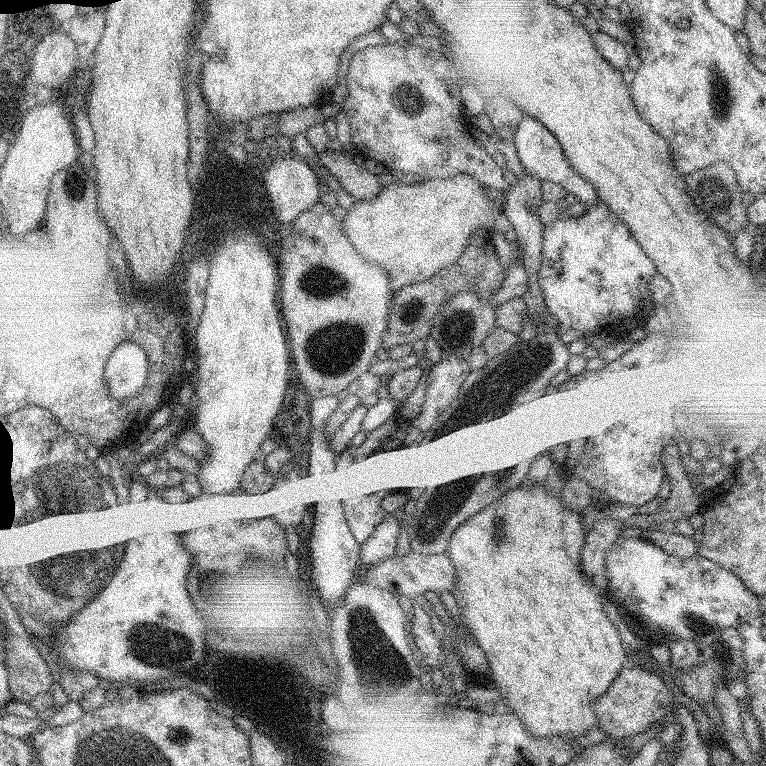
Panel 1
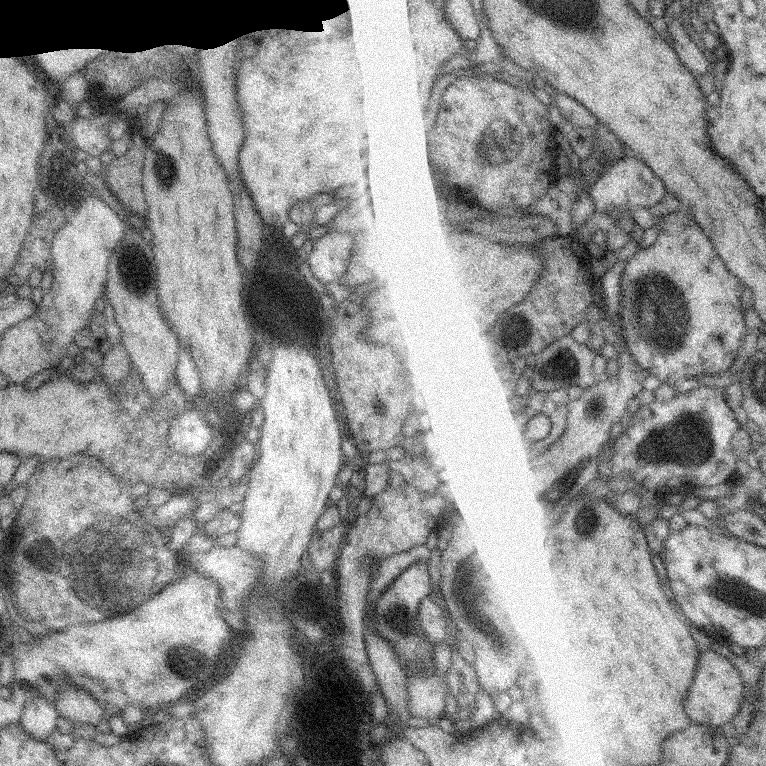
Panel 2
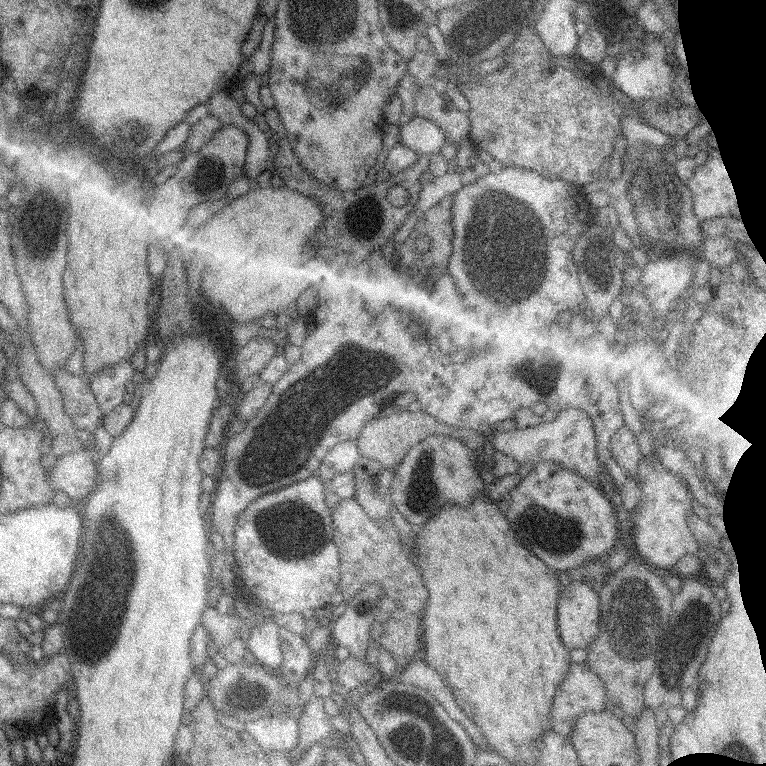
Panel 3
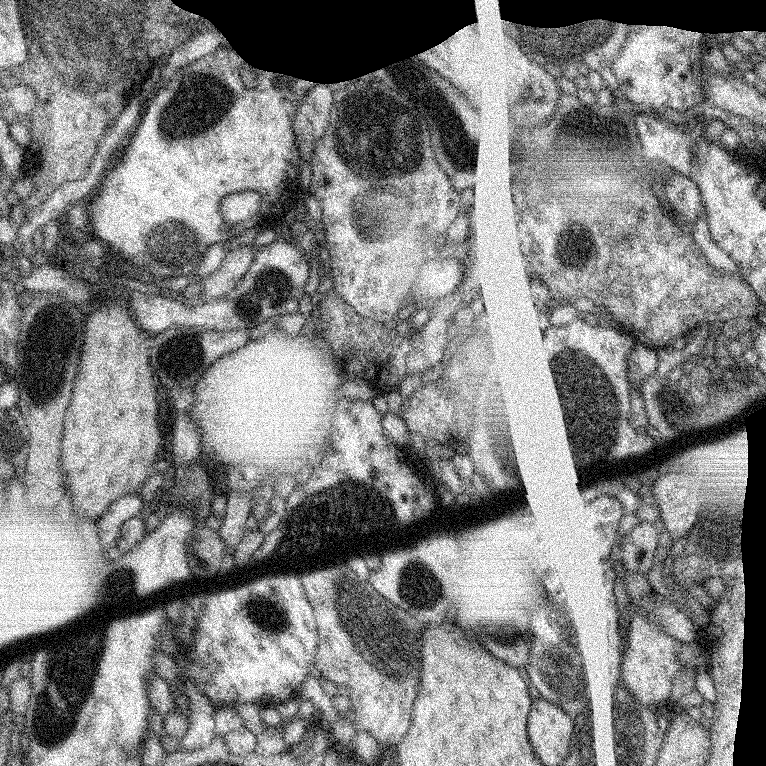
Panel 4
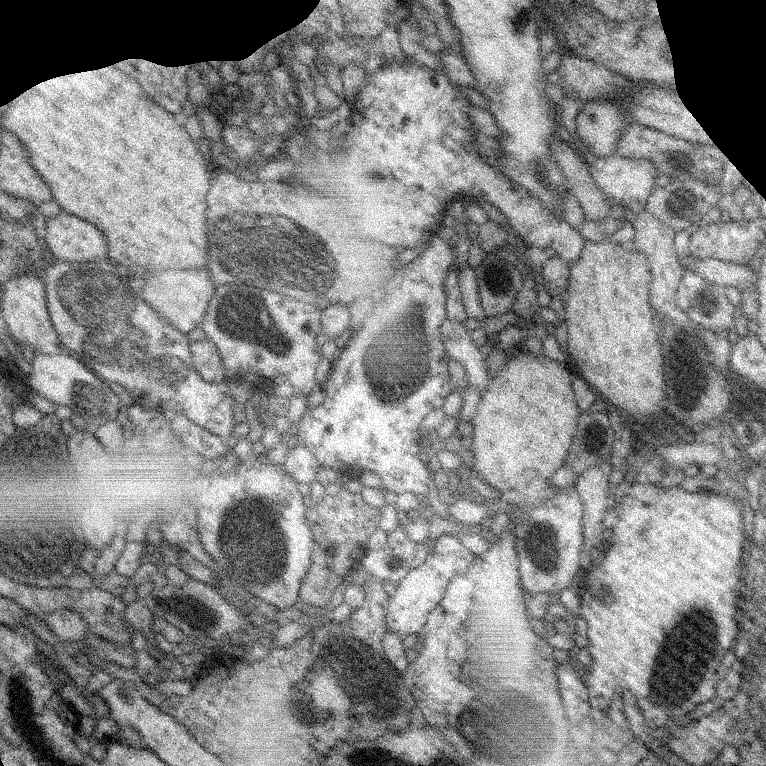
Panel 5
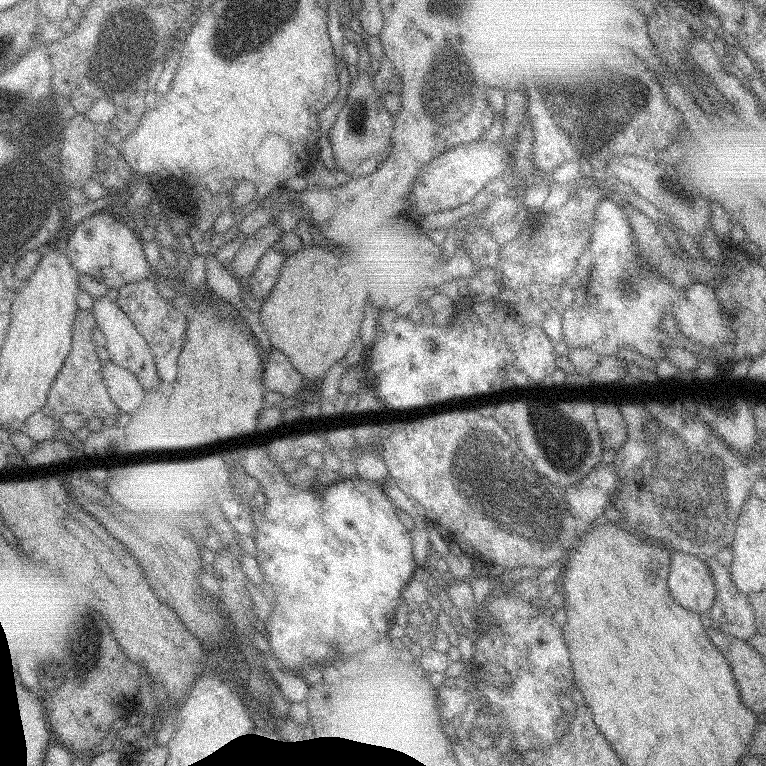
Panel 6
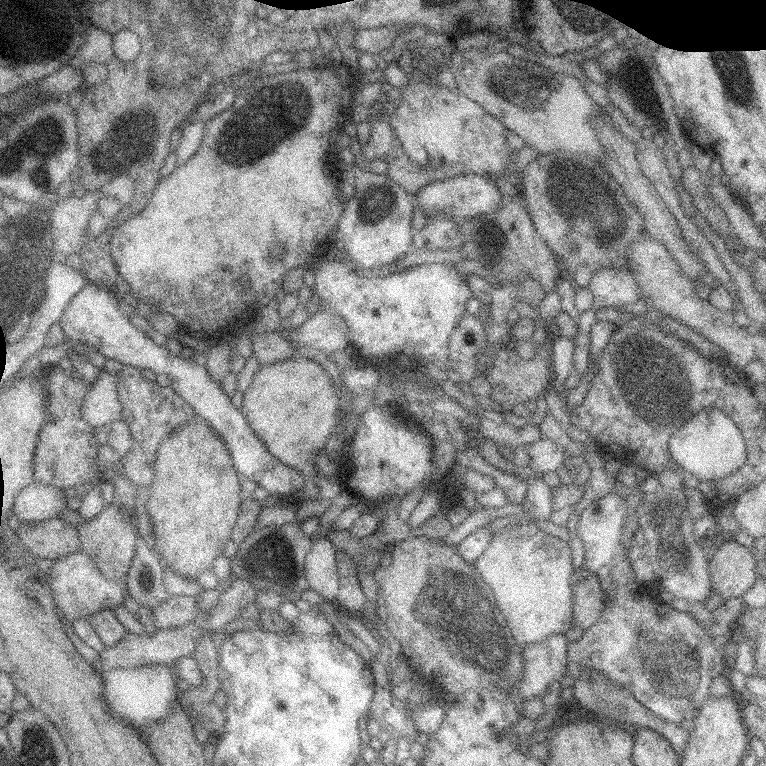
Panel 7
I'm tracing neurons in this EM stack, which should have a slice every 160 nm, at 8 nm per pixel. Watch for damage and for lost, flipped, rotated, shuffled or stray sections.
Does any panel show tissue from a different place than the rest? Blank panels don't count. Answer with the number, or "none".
none

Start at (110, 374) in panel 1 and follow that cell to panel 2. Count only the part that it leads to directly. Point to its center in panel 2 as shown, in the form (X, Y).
(190, 435)

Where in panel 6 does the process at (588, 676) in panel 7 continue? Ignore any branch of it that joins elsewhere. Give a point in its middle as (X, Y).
(731, 612)

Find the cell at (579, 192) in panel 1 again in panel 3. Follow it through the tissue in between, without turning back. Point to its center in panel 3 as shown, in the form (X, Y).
(421, 136)

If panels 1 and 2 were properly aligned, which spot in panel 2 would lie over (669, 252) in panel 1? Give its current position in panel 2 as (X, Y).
(754, 269)

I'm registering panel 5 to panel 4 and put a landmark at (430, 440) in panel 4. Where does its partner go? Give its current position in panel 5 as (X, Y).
(331, 495)

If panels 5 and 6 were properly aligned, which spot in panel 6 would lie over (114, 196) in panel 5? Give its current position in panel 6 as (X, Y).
(645, 606)

